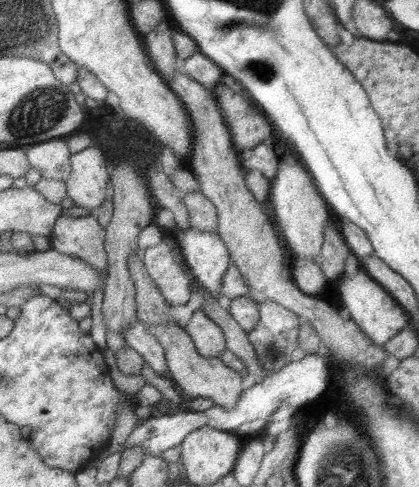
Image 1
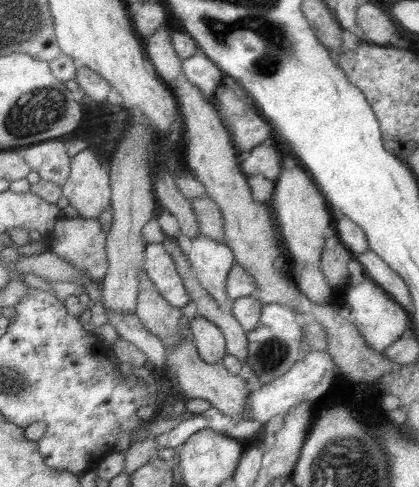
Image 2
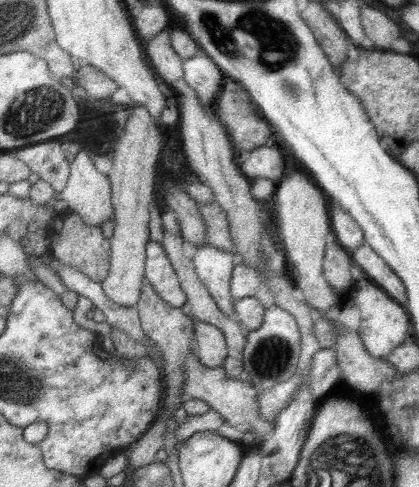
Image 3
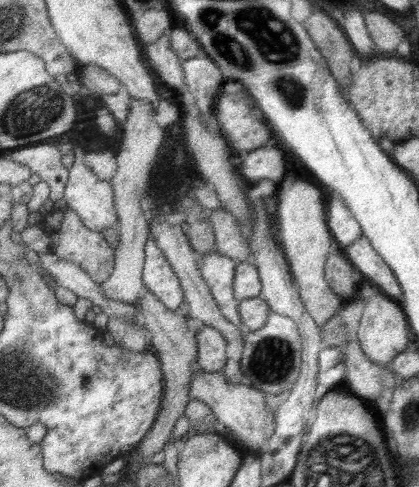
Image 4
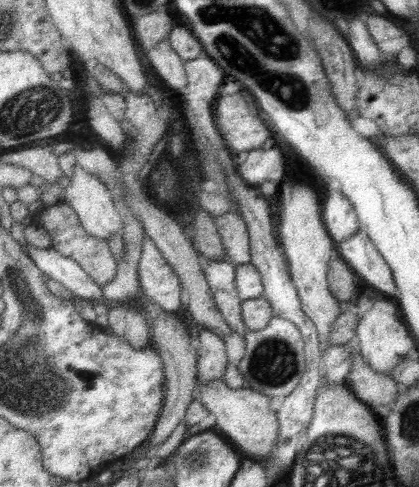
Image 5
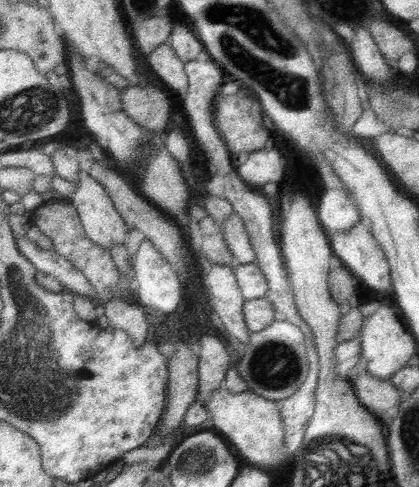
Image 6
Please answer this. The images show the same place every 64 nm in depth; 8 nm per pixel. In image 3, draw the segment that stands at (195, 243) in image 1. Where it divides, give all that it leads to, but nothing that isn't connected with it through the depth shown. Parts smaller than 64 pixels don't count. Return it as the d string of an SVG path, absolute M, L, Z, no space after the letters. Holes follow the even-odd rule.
M209 244L197 246L197 252L193 256L195 274L197 280L207 286L211 298L217 302L219 310L239 322L235 314L235 298L231 296L231 272L237 264L237 258L231 252L223 252L219 248L213 248Z

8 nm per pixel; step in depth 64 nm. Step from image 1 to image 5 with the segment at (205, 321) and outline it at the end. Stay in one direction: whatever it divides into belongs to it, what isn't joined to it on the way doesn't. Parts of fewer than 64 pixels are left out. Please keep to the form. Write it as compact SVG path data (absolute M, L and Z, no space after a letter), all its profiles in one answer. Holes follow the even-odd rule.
M201 330L199 338L199 360L197 360L197 382L209 382L209 380L219 380L223 378L229 360L225 352L225 342L223 336L211 332L211 330Z

